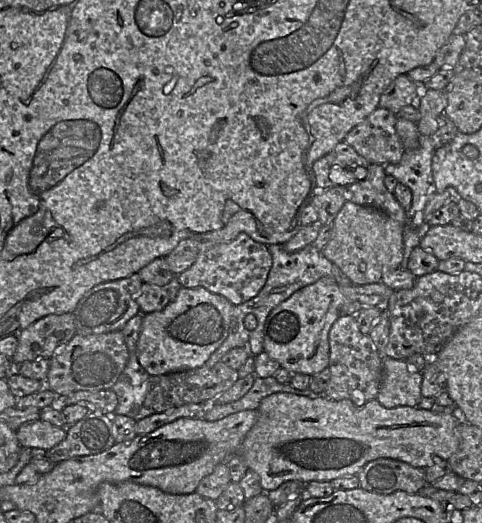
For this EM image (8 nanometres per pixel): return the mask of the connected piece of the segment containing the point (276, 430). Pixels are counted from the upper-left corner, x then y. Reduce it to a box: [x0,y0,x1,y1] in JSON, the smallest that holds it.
[237,392,461,492]

